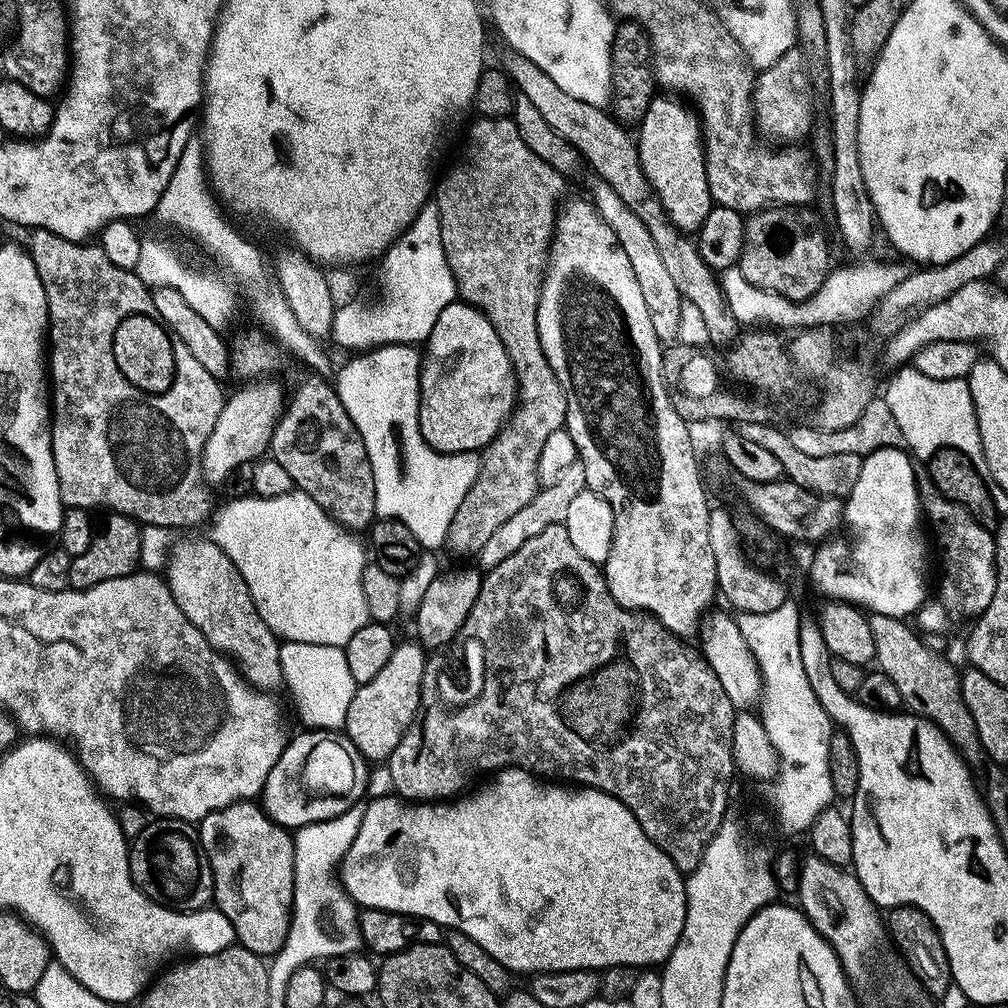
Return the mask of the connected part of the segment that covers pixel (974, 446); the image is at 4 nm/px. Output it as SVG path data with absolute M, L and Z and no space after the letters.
M902 366L897 369L898 374L894 375L887 388L886 393L884 393L884 399L887 402L888 407L890 408L891 414L894 416L896 429L904 439L904 443L907 446L907 449L911 452L911 455L921 460L927 460L929 457L933 456L938 450L942 448L956 448L959 452L966 454L968 458L971 460L971 464L981 473L985 473L987 471L987 464L985 462L985 454L982 450L981 446L981 434L978 430L977 424L977 416L976 416L976 407L973 406L973 398L970 394L969 386L965 379L934 379L926 376L926 374L922 374L918 371L914 366Z

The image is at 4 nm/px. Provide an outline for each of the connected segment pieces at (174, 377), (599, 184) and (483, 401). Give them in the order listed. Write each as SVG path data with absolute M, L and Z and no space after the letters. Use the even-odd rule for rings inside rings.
M45 228L35 229L35 231L33 231L29 236L32 237L29 238L28 244L26 243L26 248L27 251L32 253L32 261L38 270L38 278L42 278L42 290L46 292L46 306L48 307L46 368L50 373L50 423L52 425L52 453L54 454L54 470L58 474L58 490L60 491L61 502L70 508L83 508L85 510L93 510L92 508L104 508L100 510L120 512L124 516L131 516L133 520L139 522L141 525L151 526L153 528L167 528L169 530L175 530L175 528L192 528L195 524L202 523L204 519L207 521L209 517L213 515L214 507L212 508L212 500L208 497L207 490L209 491L209 489L207 487L204 487L205 489L200 488L201 481L198 479L198 473L200 472L200 455L204 452L206 438L210 438L210 430L214 430L214 422L218 422L218 414L222 414L222 410L224 409L226 392L223 392L223 390L220 389L221 381L217 379L217 377L212 376L210 374L210 370L206 370L206 366L202 366L202 362L198 362L198 358L194 358L194 354L190 354L190 350L186 350L186 342L176 339L176 337L169 332L168 328L162 322L162 318L158 314L158 309L154 307L152 293L148 285L142 283L135 271L123 268L122 266L114 266L114 262L110 262L110 258L106 258L106 254L103 250L92 242L67 240L66 238L62 238L58 234L54 234ZM122 324L124 324L125 330L128 331L128 361L119 360L119 358L116 357L116 343L120 340L119 326Z
M593 179L590 199L600 216L614 230L626 258L630 258L630 266L634 270L634 278L638 278L638 286L642 289L642 298L646 298L646 310L650 310L650 318L654 322L654 330L660 335L661 341L672 342L677 339L679 331L679 314L682 295L674 279L670 278L665 263L659 253L658 246L654 244L650 231L643 224L638 214L628 209L626 202L618 198L618 194L611 189L604 180Z
M454 302L438 314L438 322L434 322L434 330L430 330L426 343L422 348L420 362L420 433L422 438L436 452L455 453L473 452L479 453L502 430L502 426L508 423L508 417L516 406L516 375L512 369L510 358L506 354L506 346L502 346L502 338L498 338L498 330L490 326L486 314L482 314L473 304Z

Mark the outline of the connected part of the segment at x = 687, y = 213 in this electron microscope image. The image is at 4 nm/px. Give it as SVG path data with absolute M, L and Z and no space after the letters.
M672 94L653 96L638 125L640 136L638 134L635 143L645 178L660 200L662 210L674 227L685 234L692 234L702 226L706 214L710 214L714 207L714 201L707 184L701 121L697 113L680 100L684 101Z

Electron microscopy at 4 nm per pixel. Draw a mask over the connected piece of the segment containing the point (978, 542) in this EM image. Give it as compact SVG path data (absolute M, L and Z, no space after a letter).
M927 467L916 468L916 486L920 489L922 512L932 523L932 532L940 543L940 560L944 563L944 573L940 576L940 596L943 607L949 613L961 612L964 616L975 618L990 606L990 598L994 598L996 589L996 537L989 529L981 526L965 508L958 506L950 498L946 498L933 485Z

